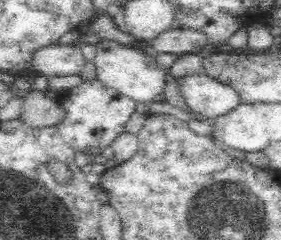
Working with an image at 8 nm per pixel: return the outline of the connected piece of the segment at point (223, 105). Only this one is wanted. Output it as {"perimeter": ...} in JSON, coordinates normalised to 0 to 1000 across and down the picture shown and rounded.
{"perimeter":[[[715,300],[623,333],[665,458],[705,496],[765,496],[854,433],[840,383],[822,363],[794,358],[794,346]]]}

